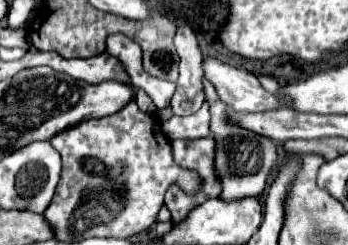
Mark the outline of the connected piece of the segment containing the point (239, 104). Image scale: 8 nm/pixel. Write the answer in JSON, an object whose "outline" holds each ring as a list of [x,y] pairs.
{"outline":[[[203,56],[203,72],[219,98],[235,112],[277,110],[277,98],[261,88],[255,74],[211,56]]]}

